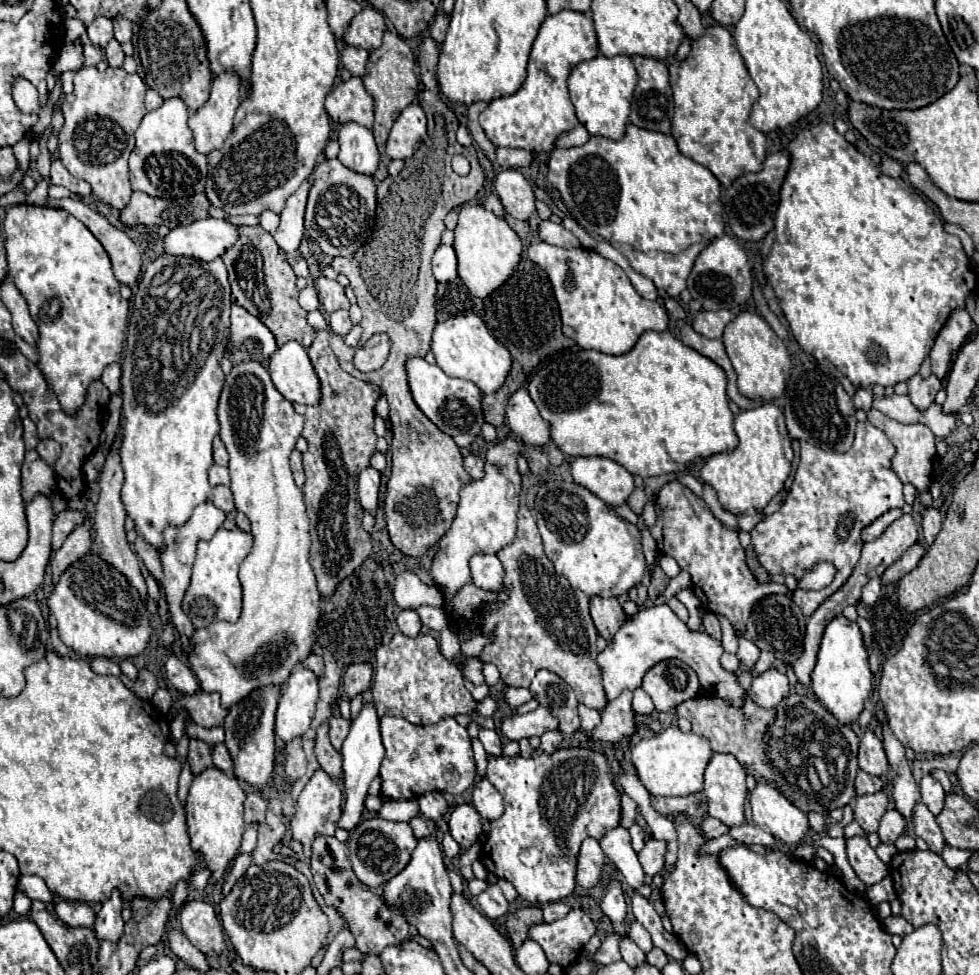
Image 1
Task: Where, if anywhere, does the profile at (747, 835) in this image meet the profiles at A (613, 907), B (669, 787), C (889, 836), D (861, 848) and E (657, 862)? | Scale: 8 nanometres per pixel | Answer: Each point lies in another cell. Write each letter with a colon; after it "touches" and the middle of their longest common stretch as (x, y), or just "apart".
A: apart
B: apart
C: apart
D: apart
E: apart

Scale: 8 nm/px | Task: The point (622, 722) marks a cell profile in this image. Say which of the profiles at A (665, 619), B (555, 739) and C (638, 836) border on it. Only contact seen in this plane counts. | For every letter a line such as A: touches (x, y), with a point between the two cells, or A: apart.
A: touches (620, 694)
B: apart
C: apart

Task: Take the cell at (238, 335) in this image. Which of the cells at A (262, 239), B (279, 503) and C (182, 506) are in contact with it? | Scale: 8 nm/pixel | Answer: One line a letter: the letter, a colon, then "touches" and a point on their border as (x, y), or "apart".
A: touches (259, 320)
B: touches (251, 360)
C: touches (229, 326)

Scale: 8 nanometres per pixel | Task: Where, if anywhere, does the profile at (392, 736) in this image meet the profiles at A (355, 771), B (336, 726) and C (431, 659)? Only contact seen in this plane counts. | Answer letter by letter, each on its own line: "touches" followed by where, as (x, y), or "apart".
A: touches (383, 745)
B: apart
C: touches (416, 724)

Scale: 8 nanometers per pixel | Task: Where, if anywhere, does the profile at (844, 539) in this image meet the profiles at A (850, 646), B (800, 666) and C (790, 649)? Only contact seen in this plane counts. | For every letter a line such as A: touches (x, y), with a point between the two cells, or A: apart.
A: apart
B: touches (835, 591)
C: touches (799, 608)

